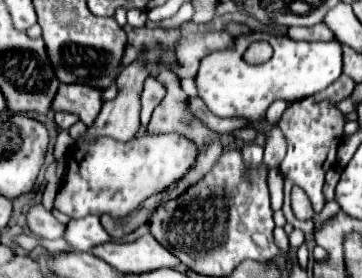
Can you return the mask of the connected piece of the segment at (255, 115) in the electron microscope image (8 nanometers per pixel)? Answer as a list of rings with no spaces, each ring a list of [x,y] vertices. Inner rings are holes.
[[[254,32],[236,36],[232,46],[222,52],[212,52],[202,58],[196,88],[198,96],[206,102],[212,114],[222,118],[244,118],[248,126],[260,124],[266,118],[266,110],[274,100],[296,102],[328,88],[342,74],[342,48],[336,40],[332,42],[296,42],[280,34]],[[254,40],[268,40],[274,46],[274,56],[260,66],[248,64],[242,54]]]

